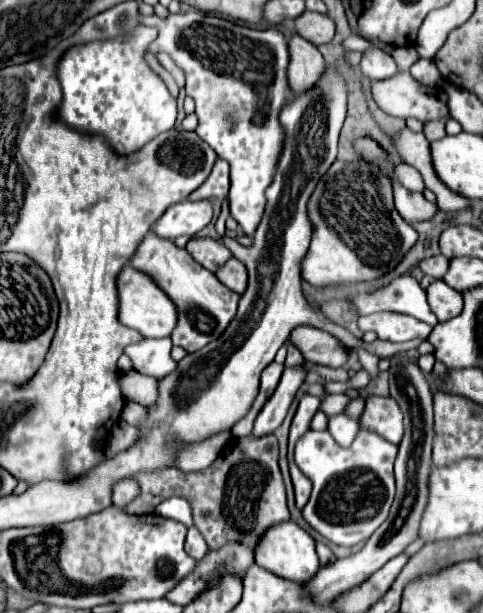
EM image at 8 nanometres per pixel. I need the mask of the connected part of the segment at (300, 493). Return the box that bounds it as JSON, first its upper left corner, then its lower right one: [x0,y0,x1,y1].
[289,444,311,510]

